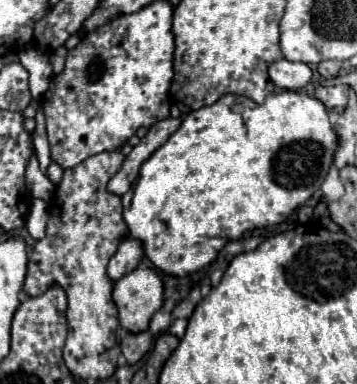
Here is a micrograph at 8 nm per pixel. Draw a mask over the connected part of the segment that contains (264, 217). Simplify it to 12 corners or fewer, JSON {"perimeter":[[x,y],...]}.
{"perimeter":[[325,105],[191,111],[123,219],[185,277],[325,181]]}

